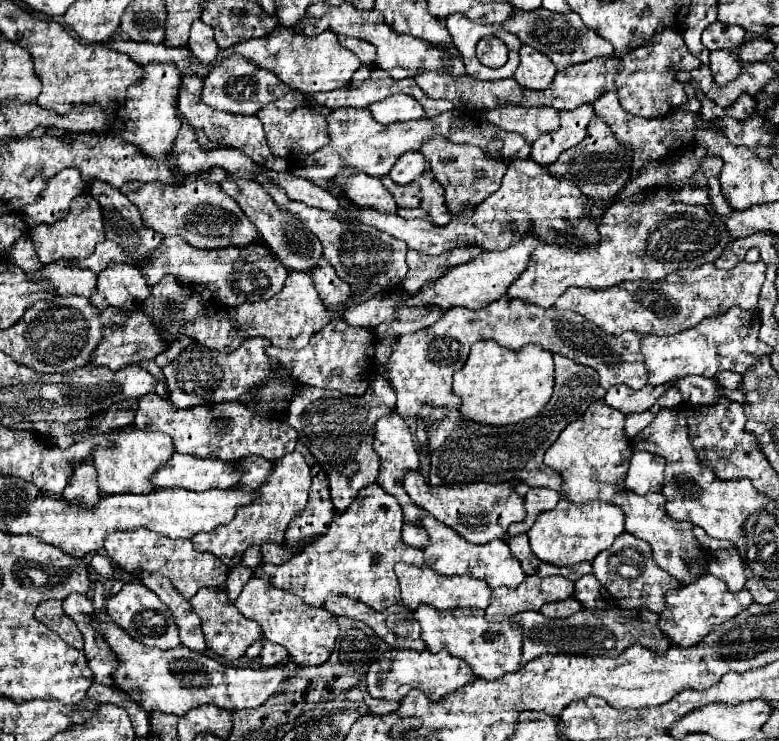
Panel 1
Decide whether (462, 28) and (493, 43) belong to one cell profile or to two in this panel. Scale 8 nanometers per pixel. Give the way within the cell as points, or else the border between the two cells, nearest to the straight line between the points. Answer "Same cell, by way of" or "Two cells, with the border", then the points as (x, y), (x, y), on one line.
Two cells, with the border (508, 57), (508, 47), (497, 36), (490, 36), (481, 39), (476, 46)

